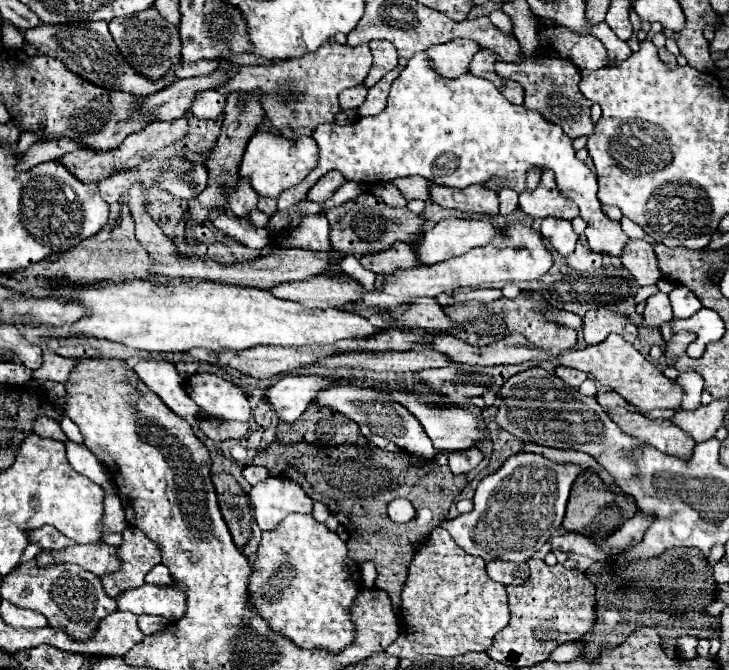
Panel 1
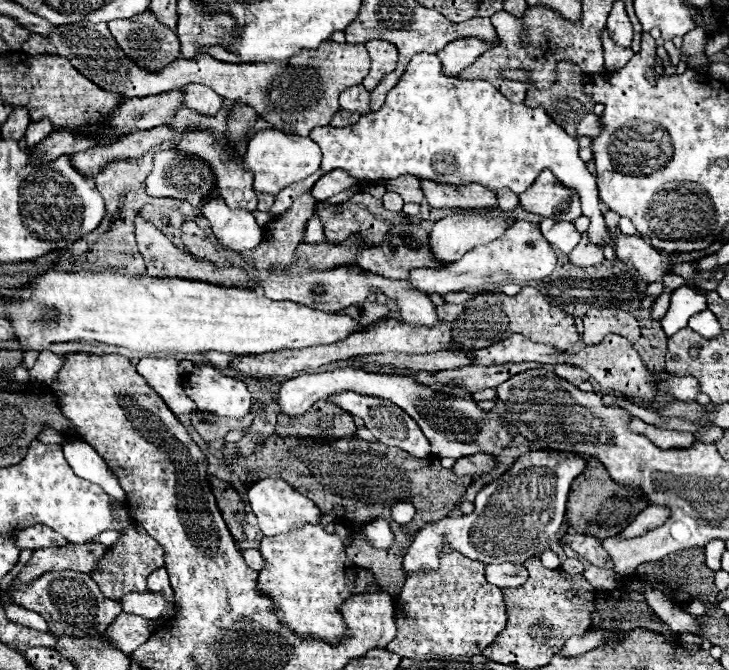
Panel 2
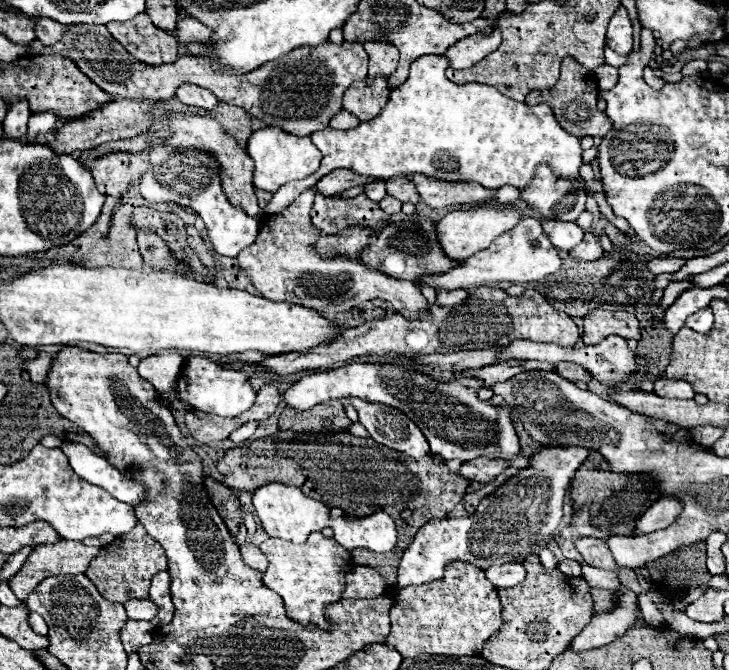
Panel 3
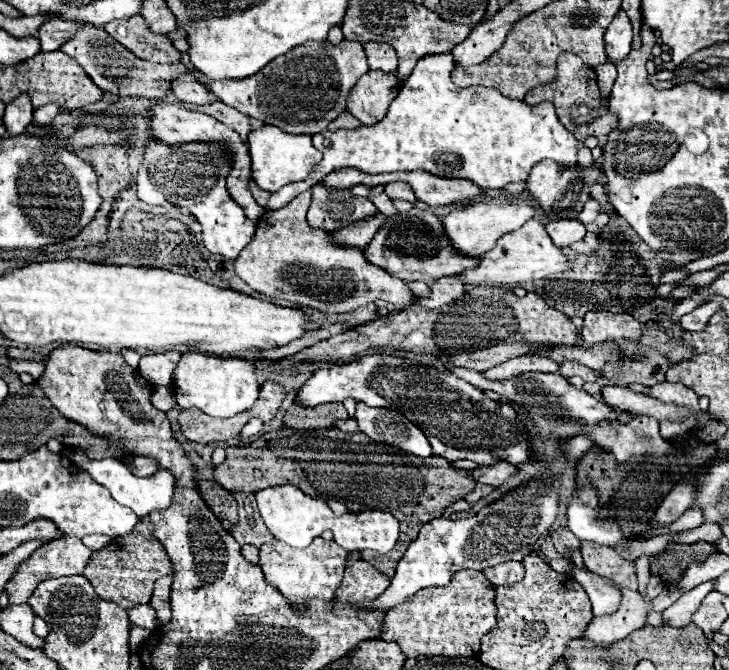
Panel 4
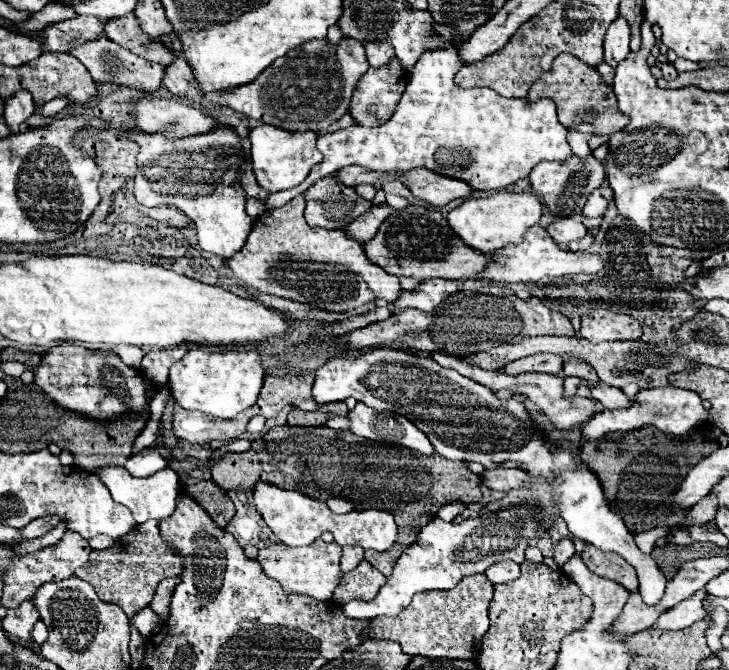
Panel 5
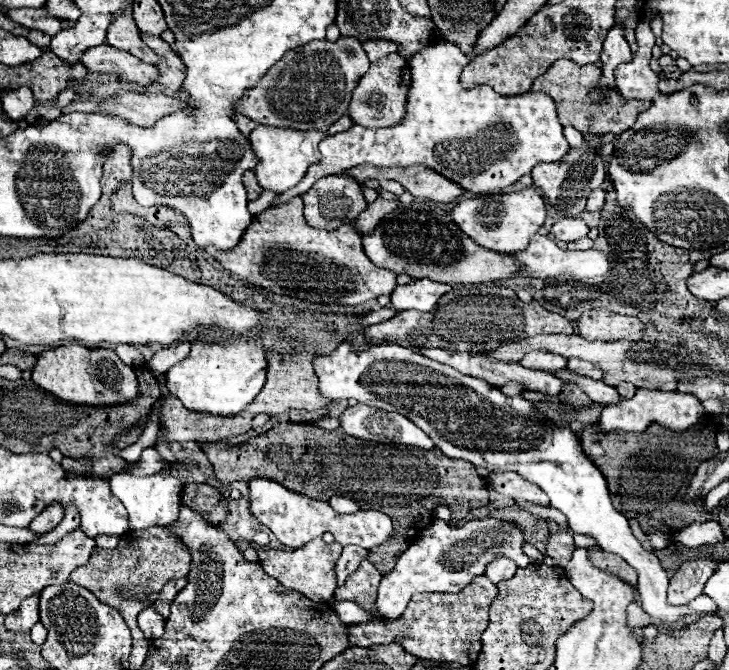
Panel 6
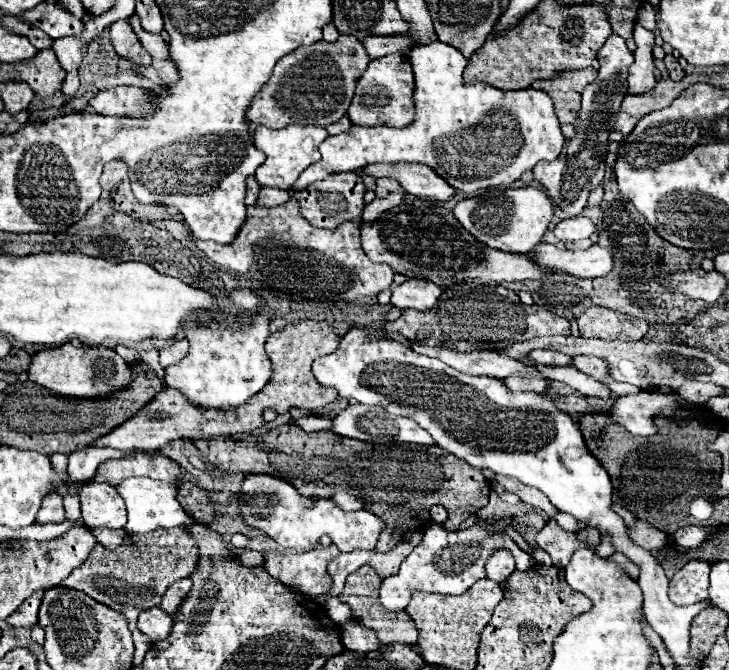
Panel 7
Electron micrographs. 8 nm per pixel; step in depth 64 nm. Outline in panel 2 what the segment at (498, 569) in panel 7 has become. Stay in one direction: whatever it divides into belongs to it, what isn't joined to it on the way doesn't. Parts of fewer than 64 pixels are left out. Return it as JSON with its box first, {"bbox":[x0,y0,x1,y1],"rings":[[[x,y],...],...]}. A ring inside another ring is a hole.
{"bbox":[486,562,528,588],"rings":[[[502,562],[486,566],[486,580],[500,588],[518,588],[528,580],[528,570],[522,564]]]}

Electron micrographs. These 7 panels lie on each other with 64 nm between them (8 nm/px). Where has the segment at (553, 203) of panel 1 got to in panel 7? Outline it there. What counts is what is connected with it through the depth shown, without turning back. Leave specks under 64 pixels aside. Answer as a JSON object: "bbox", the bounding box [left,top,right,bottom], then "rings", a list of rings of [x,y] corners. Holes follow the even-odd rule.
{"bbox":[534,34,634,216],"rings":[[[610,34],[610,38],[604,42],[604,46],[598,50],[598,78],[594,84],[586,86],[582,92],[582,106],[580,106],[580,122],[576,124],[576,136],[572,140],[566,140],[566,148],[562,150],[562,156],[554,162],[538,162],[534,166],[534,180],[538,180],[548,198],[560,206],[568,216],[580,216],[580,212],[586,206],[588,192],[602,184],[604,170],[606,170],[606,148],[608,148],[608,130],[602,126],[602,120],[606,120],[608,112],[616,112],[622,104],[622,98],[626,96],[626,88],[622,88],[622,72],[634,62],[634,54],[626,48],[626,40],[618,34]]]}

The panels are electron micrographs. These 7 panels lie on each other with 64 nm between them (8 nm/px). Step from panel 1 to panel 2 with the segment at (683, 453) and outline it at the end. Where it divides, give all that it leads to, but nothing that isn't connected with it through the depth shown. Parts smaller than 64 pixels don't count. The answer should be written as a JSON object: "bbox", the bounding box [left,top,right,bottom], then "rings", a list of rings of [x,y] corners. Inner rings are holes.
{"bbox":[628,418,696,450],"rings":[[[630,418],[628,428],[636,434],[642,434],[646,438],[650,438],[658,448],[662,450],[674,450],[674,448],[690,448],[696,438],[690,432],[678,432],[678,430],[664,430],[664,428],[656,428],[652,424],[642,422],[640,418]]]}

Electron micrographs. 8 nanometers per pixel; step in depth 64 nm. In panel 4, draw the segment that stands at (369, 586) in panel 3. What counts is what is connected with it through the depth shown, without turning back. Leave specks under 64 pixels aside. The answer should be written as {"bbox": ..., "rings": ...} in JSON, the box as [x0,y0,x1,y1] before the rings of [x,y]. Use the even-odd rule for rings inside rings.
{"bbox":[334,560,390,602],"rings":[[[356,560],[356,562],[352,562],[352,566],[346,568],[344,580],[342,580],[334,600],[338,600],[338,602],[372,602],[388,586],[390,586],[390,580],[382,572],[378,572],[368,562]]]}

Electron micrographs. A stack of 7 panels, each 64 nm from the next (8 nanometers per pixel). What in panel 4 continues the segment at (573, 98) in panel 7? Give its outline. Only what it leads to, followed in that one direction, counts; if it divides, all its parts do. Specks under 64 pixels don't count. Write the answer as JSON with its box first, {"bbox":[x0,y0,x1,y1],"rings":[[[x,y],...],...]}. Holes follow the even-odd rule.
{"bbox":[524,54,618,136],"rings":[[[562,54],[558,58],[558,76],[552,84],[536,86],[524,98],[526,104],[534,106],[538,102],[552,102],[562,126],[574,136],[606,136],[618,126],[618,118],[608,112],[608,106],[602,104],[602,96],[596,84],[596,74],[592,68],[586,68],[582,60],[574,54]]]}

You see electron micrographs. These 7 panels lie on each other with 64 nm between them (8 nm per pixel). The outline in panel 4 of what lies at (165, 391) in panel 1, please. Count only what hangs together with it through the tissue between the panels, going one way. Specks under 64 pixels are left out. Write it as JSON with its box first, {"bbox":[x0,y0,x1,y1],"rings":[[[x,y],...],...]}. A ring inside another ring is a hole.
{"bbox":[138,350,182,386],"rings":[[[176,350],[142,356],[138,372],[142,378],[146,378],[154,386],[170,386],[172,374],[174,374],[180,358],[182,358],[182,352],[176,352]]]}

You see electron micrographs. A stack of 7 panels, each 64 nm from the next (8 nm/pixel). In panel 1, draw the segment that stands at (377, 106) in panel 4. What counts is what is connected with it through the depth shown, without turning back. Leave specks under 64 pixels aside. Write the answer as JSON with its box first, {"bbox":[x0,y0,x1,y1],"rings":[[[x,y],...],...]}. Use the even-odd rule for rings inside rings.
{"bbox":[340,84,366,110],"rings":[[[360,84],[360,86],[354,86],[354,88],[346,88],[340,92],[340,106],[344,110],[356,110],[364,104],[366,100],[366,86]]]}

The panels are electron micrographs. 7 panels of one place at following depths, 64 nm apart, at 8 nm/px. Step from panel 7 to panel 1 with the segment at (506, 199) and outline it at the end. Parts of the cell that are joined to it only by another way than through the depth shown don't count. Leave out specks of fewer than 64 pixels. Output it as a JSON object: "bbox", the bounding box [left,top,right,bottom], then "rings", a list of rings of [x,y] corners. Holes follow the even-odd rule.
{"bbox":[414,218,500,264],"rings":[[[448,218],[426,230],[422,242],[418,242],[414,250],[420,264],[436,264],[454,256],[462,256],[470,248],[488,244],[496,232],[500,230],[490,222]]]}

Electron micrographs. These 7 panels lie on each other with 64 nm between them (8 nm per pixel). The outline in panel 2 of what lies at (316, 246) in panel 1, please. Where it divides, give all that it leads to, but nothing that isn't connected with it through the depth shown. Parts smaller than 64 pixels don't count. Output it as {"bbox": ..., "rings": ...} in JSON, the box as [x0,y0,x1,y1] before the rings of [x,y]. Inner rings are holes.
{"bbox":[304,216,326,244],"rings":[[[312,216],[308,220],[306,232],[304,232],[304,242],[306,244],[316,244],[316,242],[324,242],[324,240],[326,240],[326,236],[324,236],[322,222],[317,216]]]}

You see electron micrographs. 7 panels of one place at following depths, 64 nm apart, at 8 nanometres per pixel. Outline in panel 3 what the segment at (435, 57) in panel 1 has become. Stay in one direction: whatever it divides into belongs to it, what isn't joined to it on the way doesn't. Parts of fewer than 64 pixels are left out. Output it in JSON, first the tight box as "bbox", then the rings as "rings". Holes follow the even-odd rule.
{"bbox":[444,26,500,70],"rings":[[[494,26],[494,32],[490,36],[468,36],[466,40],[458,40],[454,46],[450,46],[444,56],[450,62],[450,68],[464,70],[472,68],[478,60],[486,58],[494,48],[500,46],[500,32],[498,26]]]}

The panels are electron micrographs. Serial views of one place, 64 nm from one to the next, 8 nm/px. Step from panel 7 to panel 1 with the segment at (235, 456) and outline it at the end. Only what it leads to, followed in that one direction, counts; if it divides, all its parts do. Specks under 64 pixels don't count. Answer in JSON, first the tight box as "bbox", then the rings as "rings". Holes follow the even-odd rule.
{"bbox":[248,442,468,614],"rings":[[[274,442],[248,464],[266,466],[270,476],[288,478],[300,484],[312,500],[318,500],[328,508],[342,508],[348,500],[348,532],[350,536],[362,536],[362,540],[348,540],[350,558],[356,562],[376,562],[376,588],[390,596],[396,614],[400,614],[400,592],[420,540],[446,520],[450,504],[468,484],[462,474],[452,474],[446,466],[432,466],[430,460],[416,458],[408,452],[386,452],[376,446],[362,450],[348,444],[338,448],[318,448],[304,442]],[[390,484],[398,484],[398,490],[390,492]],[[394,498],[406,498],[412,502],[416,516],[410,522],[396,524],[388,518],[386,506]]]}

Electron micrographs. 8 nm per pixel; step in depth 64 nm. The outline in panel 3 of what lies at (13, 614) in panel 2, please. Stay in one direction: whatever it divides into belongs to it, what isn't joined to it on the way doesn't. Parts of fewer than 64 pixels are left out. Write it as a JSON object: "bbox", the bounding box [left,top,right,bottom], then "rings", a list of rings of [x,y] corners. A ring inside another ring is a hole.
{"bbox":[28,612,48,634],"rings":[[[28,612],[28,624],[32,626],[32,630],[34,632],[38,632],[38,634],[48,634],[48,626],[46,626],[46,622],[44,622],[44,618],[40,616],[40,614],[34,614],[34,612]]]}

